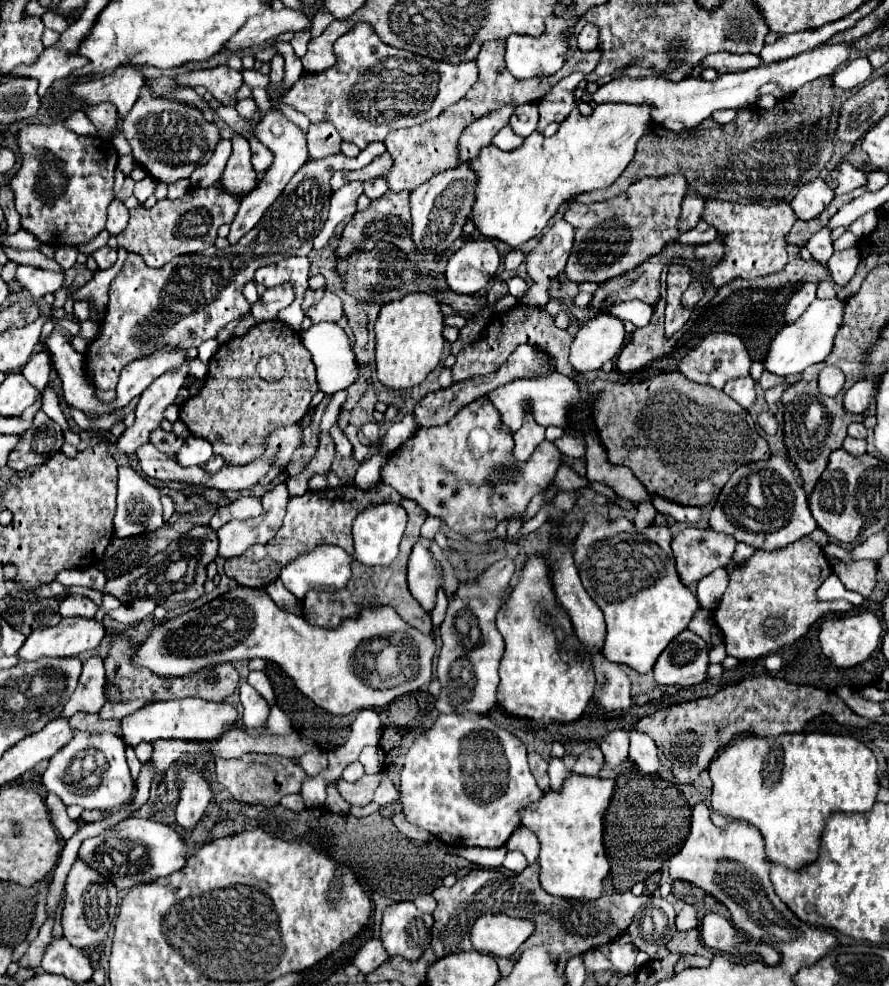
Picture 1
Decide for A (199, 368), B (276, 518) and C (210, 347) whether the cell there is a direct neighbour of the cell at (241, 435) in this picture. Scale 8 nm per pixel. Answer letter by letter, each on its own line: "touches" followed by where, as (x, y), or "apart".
A: touches (207, 371)
B: apart
C: touches (214, 353)

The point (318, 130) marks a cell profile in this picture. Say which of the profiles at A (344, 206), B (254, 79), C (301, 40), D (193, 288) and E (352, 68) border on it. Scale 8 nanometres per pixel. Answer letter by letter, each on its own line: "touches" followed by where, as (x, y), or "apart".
A: apart
B: apart
C: apart
D: touches (324, 157)
E: touches (330, 123)

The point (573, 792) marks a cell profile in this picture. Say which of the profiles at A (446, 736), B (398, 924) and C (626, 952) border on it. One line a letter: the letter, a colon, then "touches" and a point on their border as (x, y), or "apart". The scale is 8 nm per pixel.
A: touches (526, 806)
B: apart
C: apart

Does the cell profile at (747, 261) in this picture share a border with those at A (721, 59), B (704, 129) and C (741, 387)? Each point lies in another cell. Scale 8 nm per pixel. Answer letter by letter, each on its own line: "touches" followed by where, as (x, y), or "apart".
A: apart
B: touches (749, 202)
C: apart

